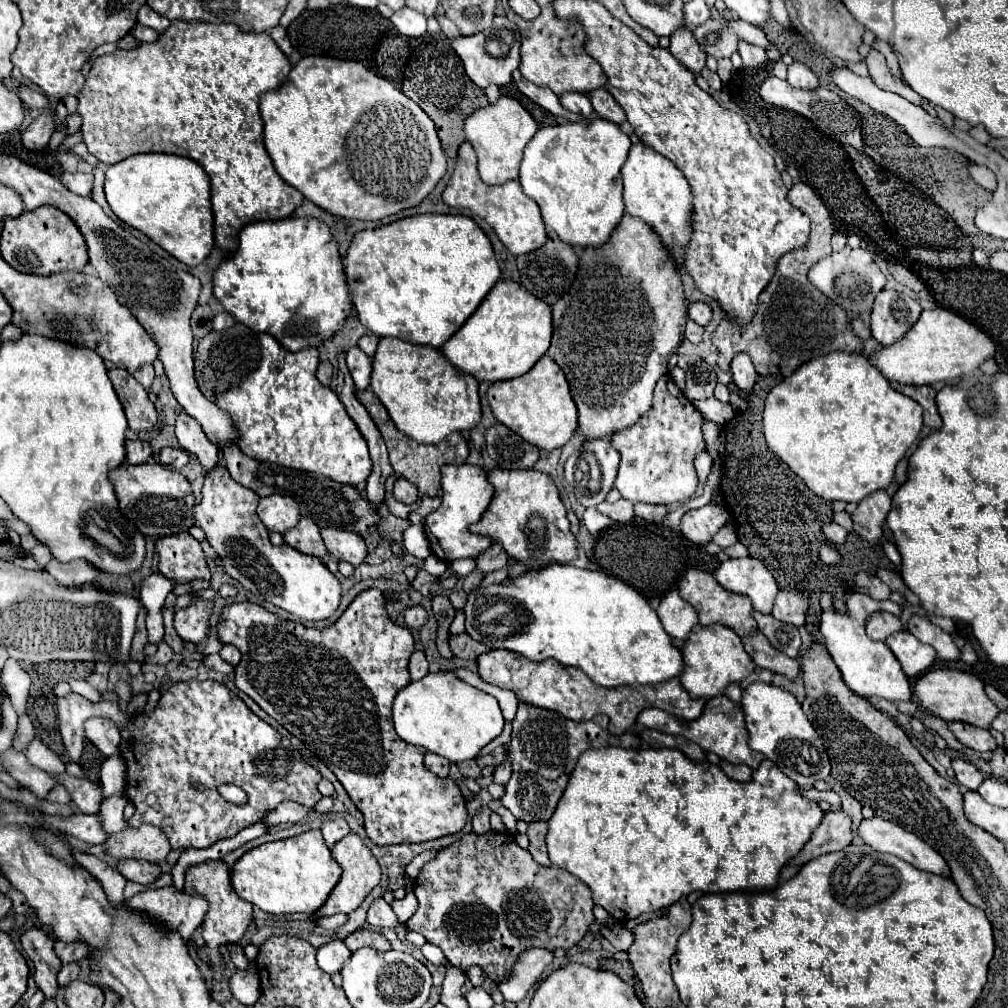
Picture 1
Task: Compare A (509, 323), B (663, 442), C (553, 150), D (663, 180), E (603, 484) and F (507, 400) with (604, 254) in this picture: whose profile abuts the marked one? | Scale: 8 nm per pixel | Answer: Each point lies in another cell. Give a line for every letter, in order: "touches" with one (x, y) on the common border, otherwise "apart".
A: touches (552, 329)
B: touches (647, 411)
C: touches (609, 237)
D: touches (659, 236)
E: touches (598, 436)
F: touches (569, 388)

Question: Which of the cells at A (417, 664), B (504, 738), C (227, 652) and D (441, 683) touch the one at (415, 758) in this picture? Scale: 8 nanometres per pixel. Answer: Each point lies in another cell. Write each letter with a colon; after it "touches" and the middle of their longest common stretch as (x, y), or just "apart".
A: touches (408, 664)
B: apart
C: touches (238, 649)
D: touches (393, 723)

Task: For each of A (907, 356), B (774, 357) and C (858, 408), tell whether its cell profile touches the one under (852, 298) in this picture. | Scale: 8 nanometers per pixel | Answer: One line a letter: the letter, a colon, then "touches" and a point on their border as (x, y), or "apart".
A: apart
B: touches (823, 293)
C: apart

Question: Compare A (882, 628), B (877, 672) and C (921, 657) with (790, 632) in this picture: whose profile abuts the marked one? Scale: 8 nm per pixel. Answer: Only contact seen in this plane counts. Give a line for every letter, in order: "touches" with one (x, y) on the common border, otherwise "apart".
A: apart
B: apart
C: apart

